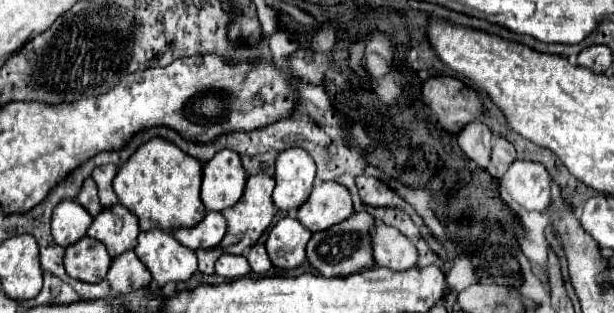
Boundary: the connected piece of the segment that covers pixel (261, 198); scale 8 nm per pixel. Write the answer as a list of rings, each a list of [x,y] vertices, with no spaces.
[[[266,174],[250,176],[246,182],[244,196],[232,210],[224,210],[222,214],[228,218],[228,234],[224,236],[224,242],[212,250],[196,250],[198,256],[198,270],[204,274],[214,274],[214,264],[222,254],[246,254],[252,244],[258,242],[258,238],[270,228],[272,218],[276,214],[276,206],[272,202],[272,190],[274,190],[274,178]]]

